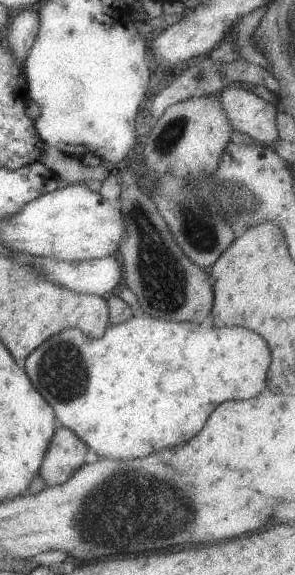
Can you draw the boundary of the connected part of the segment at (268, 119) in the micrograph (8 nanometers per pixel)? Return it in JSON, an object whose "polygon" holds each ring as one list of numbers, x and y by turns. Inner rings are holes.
{"polygon":[[226,87,217,96,225,115,230,121,232,130,247,134,254,142,262,145,270,145,279,138,277,133,276,113,277,108,265,101,262,97,256,96,251,91,238,88]]}

